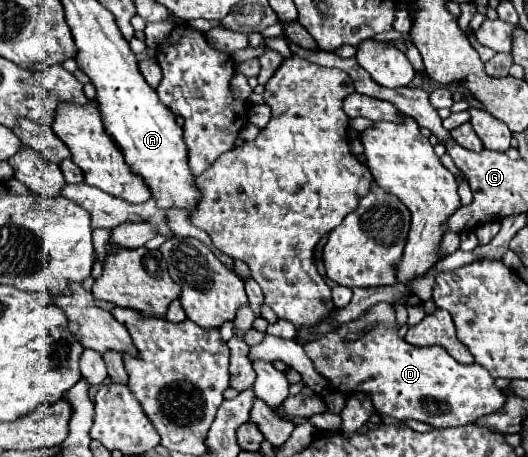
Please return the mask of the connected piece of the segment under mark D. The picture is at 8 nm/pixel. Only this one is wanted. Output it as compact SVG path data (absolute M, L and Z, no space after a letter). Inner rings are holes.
M389 302L375 304L357 320L303 342L303 350L335 392L343 390L349 396L367 394L379 414L397 420L419 420L435 428L463 426L505 404L503 392L495 388L489 372L477 362L461 364L441 346L419 348L405 342L399 336L395 308ZM345 334L355 334L357 338L345 340Z

